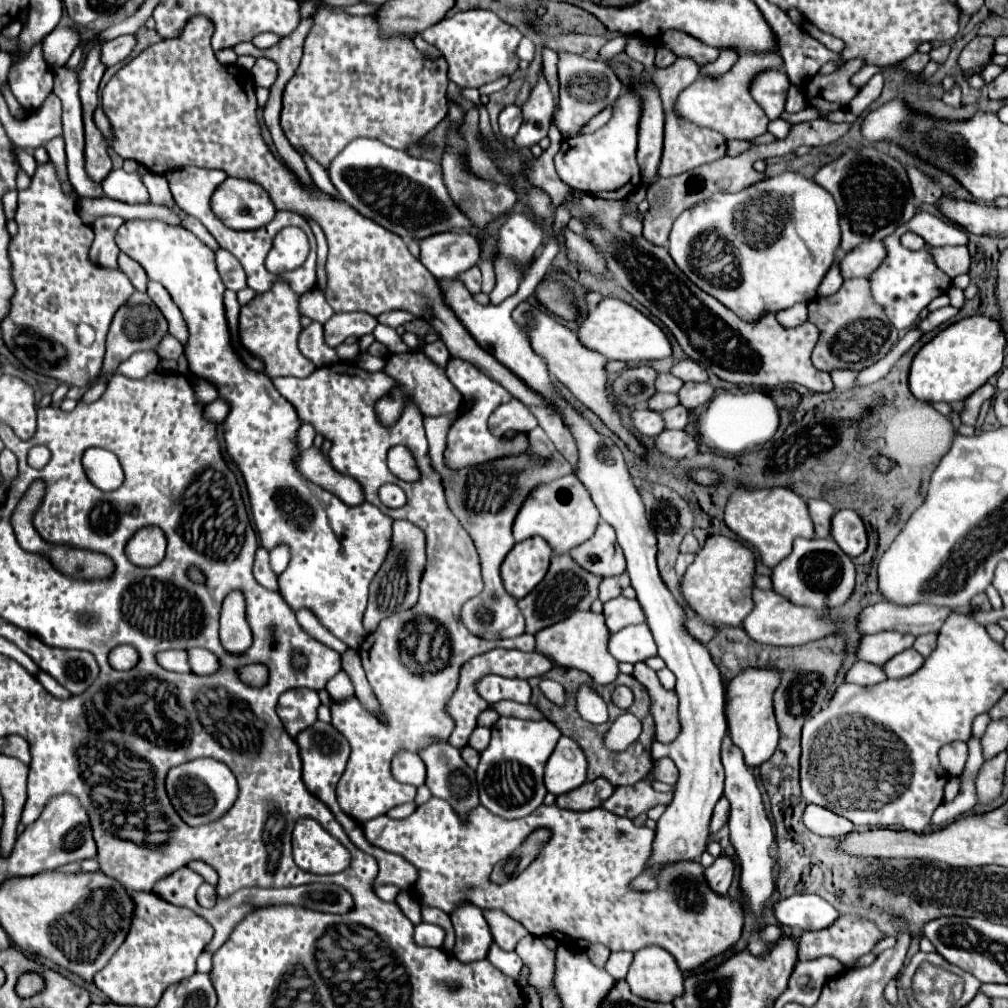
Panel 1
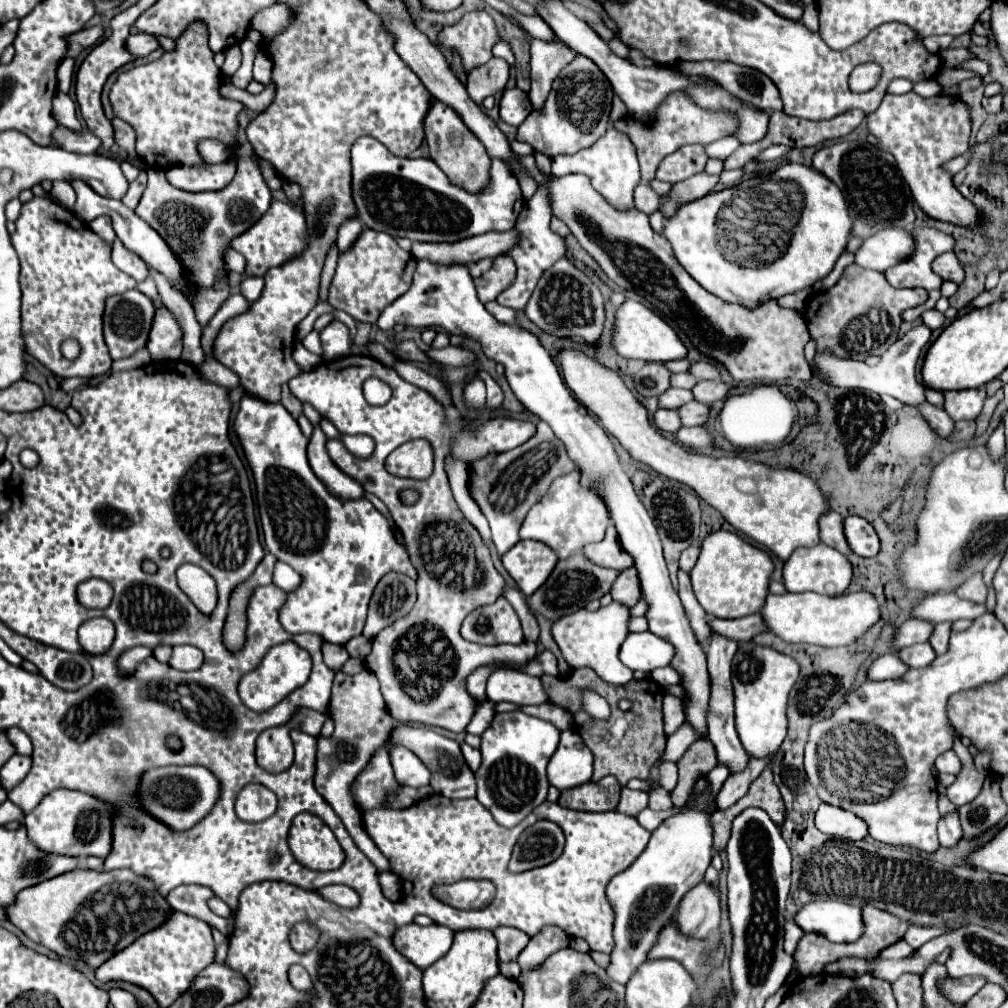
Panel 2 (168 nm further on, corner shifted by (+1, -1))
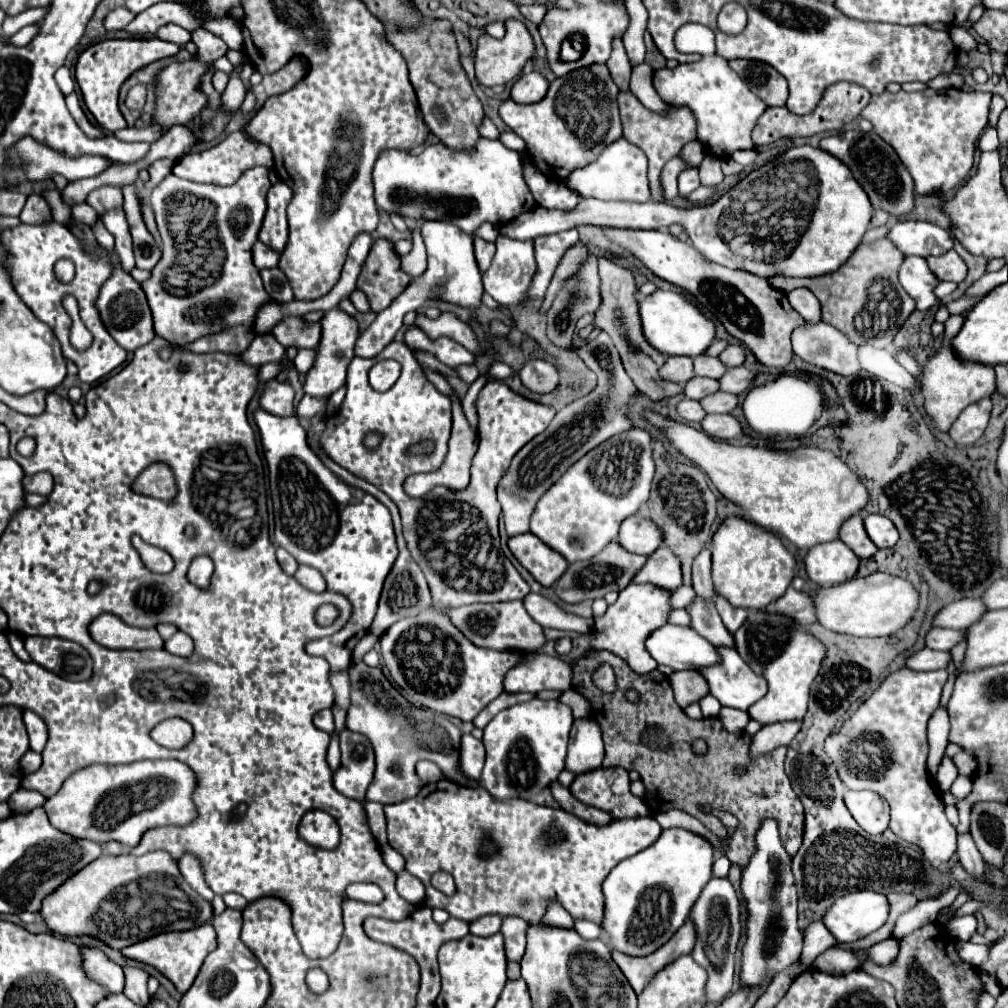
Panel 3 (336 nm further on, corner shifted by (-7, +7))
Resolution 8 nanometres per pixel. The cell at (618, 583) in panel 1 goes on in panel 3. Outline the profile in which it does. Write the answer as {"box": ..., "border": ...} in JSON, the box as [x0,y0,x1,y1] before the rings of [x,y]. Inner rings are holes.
{"box":[635,544,683,588],"border":[[[661,544],[647,560],[647,564],[639,570],[639,574],[635,576],[637,584],[643,582],[651,582],[655,586],[663,586],[663,588],[679,588],[683,584],[683,572],[681,572],[681,560],[675,552],[671,552],[671,548],[667,548],[665,544]]]}

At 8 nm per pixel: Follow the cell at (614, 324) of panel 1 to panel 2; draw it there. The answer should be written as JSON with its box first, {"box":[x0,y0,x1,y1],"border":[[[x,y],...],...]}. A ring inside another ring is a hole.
{"box":[611,300,687,362],"border":[[[625,300],[615,310],[611,346],[623,358],[637,358],[645,362],[669,362],[669,360],[679,360],[687,356],[687,348],[683,346],[679,336],[673,332],[673,328],[635,300]]]}

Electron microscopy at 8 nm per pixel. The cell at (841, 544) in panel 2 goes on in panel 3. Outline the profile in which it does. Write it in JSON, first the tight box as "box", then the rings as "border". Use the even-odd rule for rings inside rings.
{"box":[839,516,879,558],"border":[[[851,516],[851,520],[849,520],[847,524],[843,524],[839,538],[841,538],[851,550],[855,550],[859,558],[871,558],[871,556],[879,550],[879,548],[875,548],[875,544],[873,544],[871,538],[867,536],[861,516]]]}

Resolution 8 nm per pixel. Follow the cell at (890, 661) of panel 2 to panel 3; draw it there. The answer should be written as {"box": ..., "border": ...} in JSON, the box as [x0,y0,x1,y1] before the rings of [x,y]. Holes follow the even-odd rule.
{"box":[907,648,951,670],"border":[[[923,648],[921,652],[913,654],[907,660],[907,668],[911,668],[911,670],[941,670],[941,668],[949,668],[949,662],[951,662],[951,652]]]}

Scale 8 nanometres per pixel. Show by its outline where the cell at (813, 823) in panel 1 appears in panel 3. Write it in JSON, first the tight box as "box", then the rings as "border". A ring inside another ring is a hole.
{"box":[845,790,889,836],"border":[[[863,790],[863,792],[847,792],[845,800],[847,800],[847,808],[853,812],[857,824],[867,834],[877,836],[887,830],[889,804],[887,804],[887,800],[883,800],[883,796]]]}

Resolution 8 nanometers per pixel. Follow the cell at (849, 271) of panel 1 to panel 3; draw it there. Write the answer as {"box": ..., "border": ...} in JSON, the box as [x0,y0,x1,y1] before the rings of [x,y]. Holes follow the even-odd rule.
{"box":[887,222,953,256],"border":[[[897,222],[887,238],[905,254],[905,256],[941,256],[953,248],[953,238],[949,230],[943,230],[929,222]]]}

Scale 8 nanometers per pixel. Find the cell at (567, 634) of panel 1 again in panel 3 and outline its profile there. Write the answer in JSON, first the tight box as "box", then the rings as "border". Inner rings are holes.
{"box":[589,582,671,674],"border":[[[631,582],[627,588],[619,592],[619,598],[613,606],[607,608],[607,612],[601,618],[595,618],[595,626],[589,634],[591,644],[597,650],[609,650],[627,660],[627,664],[639,672],[647,674],[657,668],[657,662],[651,658],[651,654],[645,648],[645,640],[651,632],[665,626],[671,614],[671,590],[653,586],[653,584],[635,584]]]}

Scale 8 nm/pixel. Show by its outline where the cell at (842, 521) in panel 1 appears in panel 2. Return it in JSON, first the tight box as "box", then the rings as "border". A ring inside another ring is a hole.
{"box":[845,516,879,556],"border":[[[847,516],[845,518],[845,538],[849,548],[857,554],[857,556],[875,556],[879,552],[879,538],[873,530],[873,526],[859,516]]]}

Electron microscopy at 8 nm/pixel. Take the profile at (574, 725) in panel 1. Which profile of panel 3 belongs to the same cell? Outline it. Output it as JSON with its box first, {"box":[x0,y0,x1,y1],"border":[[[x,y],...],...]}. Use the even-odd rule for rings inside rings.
{"box":[573,652,805,868],"border":[[[595,652],[589,658],[579,658],[573,672],[573,688],[591,702],[593,716],[601,724],[605,742],[603,766],[621,766],[625,770],[637,770],[645,784],[645,802],[651,808],[651,812],[667,812],[679,808],[701,820],[717,836],[727,832],[727,828],[717,816],[705,814],[697,806],[709,804],[715,810],[733,814],[739,820],[739,824],[733,836],[723,836],[723,840],[727,840],[727,858],[739,868],[745,868],[749,864],[749,858],[755,852],[755,834],[765,818],[773,818],[779,824],[781,844],[789,856],[795,856],[803,842],[805,814],[801,800],[797,798],[797,794],[793,796],[791,782],[785,774],[787,746],[751,758],[749,748],[753,736],[747,736],[745,732],[731,734],[723,730],[719,718],[691,720],[675,704],[667,680],[655,680],[657,678],[653,676],[637,676],[613,652]],[[605,662],[615,670],[617,690],[613,694],[605,694],[593,684],[595,670],[599,668],[599,664]],[[629,688],[635,688],[639,692],[639,702],[629,702],[625,698],[625,692]],[[695,738],[703,738],[709,744],[709,752],[705,756],[697,756],[691,750],[691,742]],[[733,766],[745,766],[747,772],[743,776],[735,776]]]}

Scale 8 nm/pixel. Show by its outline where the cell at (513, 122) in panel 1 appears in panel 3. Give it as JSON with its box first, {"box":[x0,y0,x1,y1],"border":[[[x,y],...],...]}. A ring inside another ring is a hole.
{"box":[511,72,549,104],"border":[[[531,72],[531,74],[523,74],[513,86],[511,86],[511,98],[519,104],[533,104],[543,100],[543,96],[547,94],[549,82],[545,76],[541,76],[539,72]]]}

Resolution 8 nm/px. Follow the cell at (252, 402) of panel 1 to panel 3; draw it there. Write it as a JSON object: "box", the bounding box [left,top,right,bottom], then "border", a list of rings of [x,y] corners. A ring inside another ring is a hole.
{"box":[255,410,397,672],"border":[[[257,410],[255,422],[261,432],[263,454],[265,454],[267,466],[269,466],[271,498],[273,498],[273,508],[275,508],[275,542],[277,542],[277,546],[285,548],[297,562],[317,568],[327,582],[327,590],[347,596],[349,602],[353,604],[351,620],[347,622],[347,626],[341,632],[329,636],[331,648],[325,654],[325,658],[331,664],[331,672],[343,672],[351,664],[351,652],[353,652],[355,644],[369,632],[369,626],[377,612],[377,600],[379,600],[379,594],[383,588],[383,580],[389,574],[389,570],[395,562],[395,556],[397,556],[391,514],[375,496],[371,496],[359,488],[347,486],[327,466],[321,464],[321,460],[309,448],[307,434],[299,426],[295,416],[277,418],[265,410]]]}

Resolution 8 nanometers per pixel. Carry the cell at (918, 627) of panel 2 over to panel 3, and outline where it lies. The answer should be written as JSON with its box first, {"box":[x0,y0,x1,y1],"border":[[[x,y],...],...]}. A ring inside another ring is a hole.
{"box":[933,598,989,628],"border":[[[963,598],[963,600],[957,600],[955,604],[949,604],[947,608],[939,610],[933,620],[933,626],[969,628],[971,624],[979,622],[987,610],[989,608],[979,598]]]}

